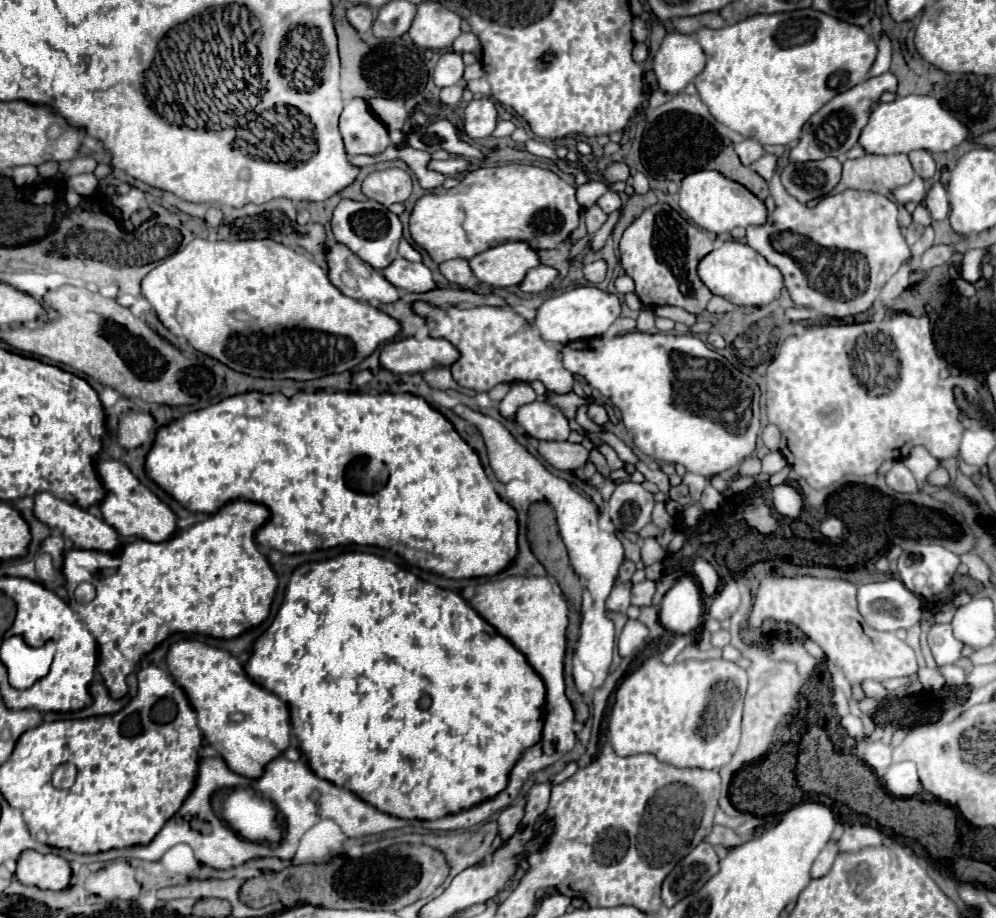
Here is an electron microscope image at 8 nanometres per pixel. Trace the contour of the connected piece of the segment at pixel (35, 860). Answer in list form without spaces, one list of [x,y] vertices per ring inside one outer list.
[[[24,850],[18,860],[16,878],[26,886],[36,886],[42,890],[64,890],[70,886],[72,868],[68,860],[58,854]]]

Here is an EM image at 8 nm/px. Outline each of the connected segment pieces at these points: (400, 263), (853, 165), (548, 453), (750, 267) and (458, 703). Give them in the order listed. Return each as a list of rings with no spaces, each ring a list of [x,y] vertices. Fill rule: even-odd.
[[[396,258],[392,264],[382,268],[382,274],[396,288],[406,288],[412,292],[426,292],[426,290],[436,288],[430,270],[422,262],[410,262],[404,258]]]
[[[866,154],[856,160],[844,160],[842,180],[834,188],[834,192],[854,188],[854,190],[872,190],[884,196],[892,196],[896,188],[908,184],[912,178],[914,170],[906,154],[894,154],[894,156]]]
[[[540,442],[538,452],[558,470],[574,472],[578,468],[584,468],[588,462],[588,450],[582,444],[572,442]]]
[[[726,240],[720,248],[708,252],[698,264],[698,276],[712,294],[722,296],[734,304],[748,306],[762,306],[776,300],[784,286],[782,274],[774,266],[770,266],[764,256],[738,240]]]
[[[366,552],[342,554],[338,558],[304,564],[294,570],[286,588],[286,598],[272,626],[254,644],[252,658],[246,664],[246,674],[256,684],[288,702],[292,730],[296,740],[300,742],[300,752],[308,760],[316,776],[330,780],[338,788],[358,794],[380,812],[404,820],[436,820],[468,810],[478,802],[492,800],[508,786],[510,770],[514,768],[522,752],[540,742],[544,728],[546,686],[518,648],[514,648],[504,636],[500,636],[460,593],[428,584],[412,572],[398,568],[394,562]],[[424,696],[430,698],[428,708],[420,706],[420,700]]]

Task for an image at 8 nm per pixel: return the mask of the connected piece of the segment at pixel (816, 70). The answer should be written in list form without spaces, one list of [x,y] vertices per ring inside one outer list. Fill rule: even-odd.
[[[812,8],[786,14],[758,14],[720,30],[702,28],[694,36],[708,58],[706,68],[694,80],[698,96],[718,122],[764,146],[788,146],[798,140],[808,118],[838,92],[846,92],[860,84],[876,58],[876,44],[862,28],[850,28],[848,24],[842,24],[842,20],[834,20]]]

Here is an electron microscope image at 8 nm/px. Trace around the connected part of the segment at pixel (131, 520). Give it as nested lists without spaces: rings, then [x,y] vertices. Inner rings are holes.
[[[98,460],[98,474],[102,476],[102,484],[106,488],[106,500],[100,504],[104,522],[110,524],[122,536],[134,536],[150,542],[162,542],[174,538],[178,532],[176,514],[154,494],[150,492],[120,460]]]

